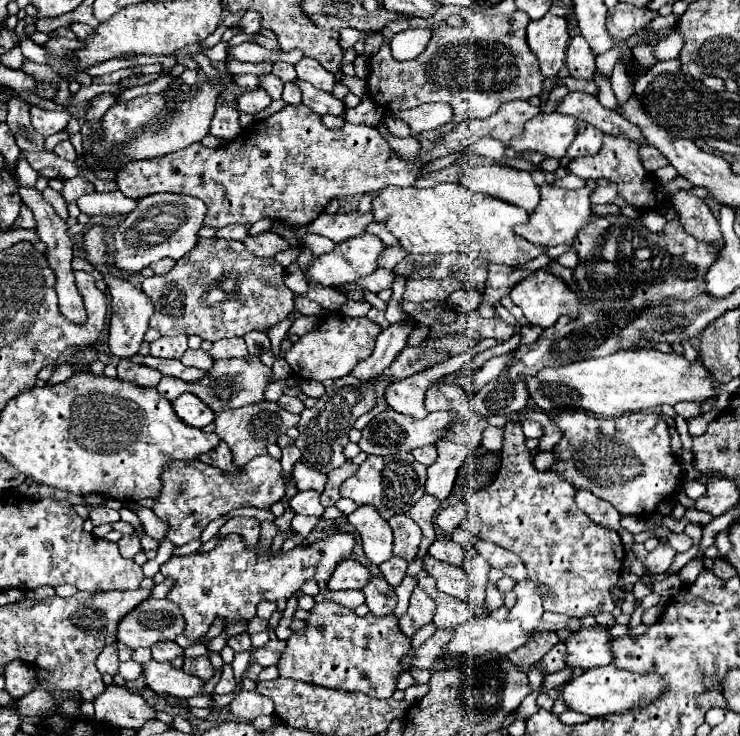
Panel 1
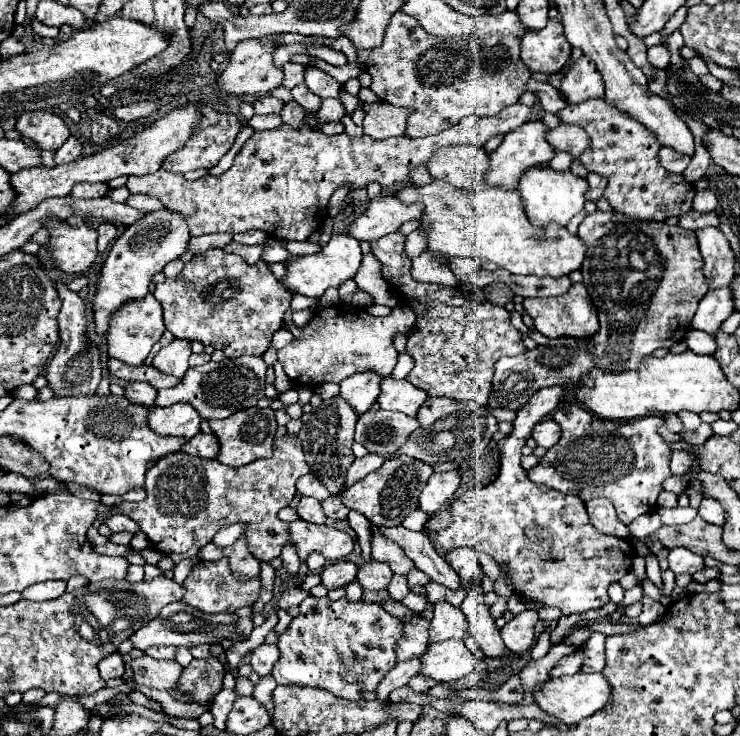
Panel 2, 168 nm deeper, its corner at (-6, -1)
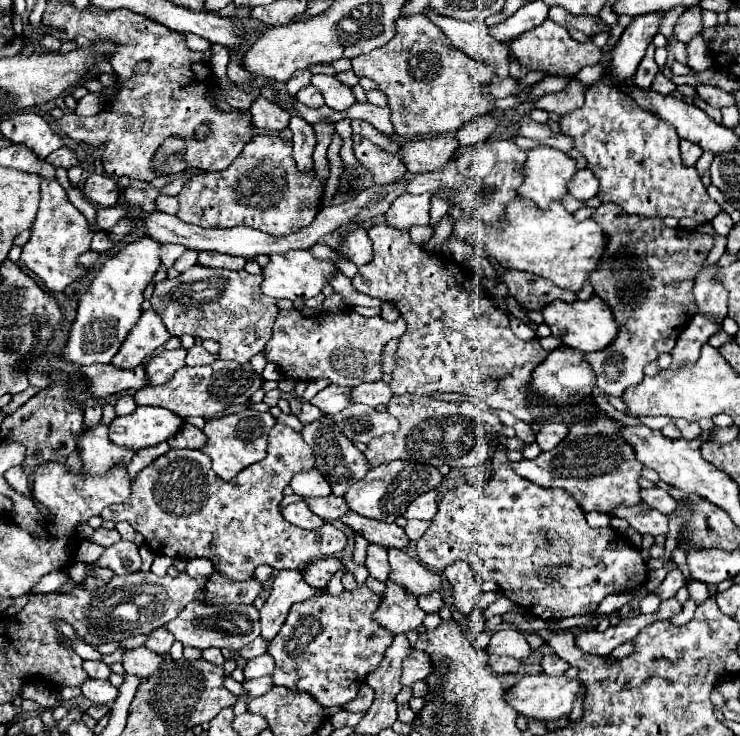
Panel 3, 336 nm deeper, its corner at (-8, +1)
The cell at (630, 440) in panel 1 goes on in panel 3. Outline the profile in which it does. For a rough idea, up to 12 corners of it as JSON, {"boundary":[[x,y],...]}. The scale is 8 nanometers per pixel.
{"boundary":[[612,418],[512,470],[586,510],[640,504],[642,464]]}

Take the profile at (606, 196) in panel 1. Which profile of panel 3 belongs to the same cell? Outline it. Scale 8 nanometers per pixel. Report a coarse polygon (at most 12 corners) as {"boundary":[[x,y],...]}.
{"boundary":[[584,168],[568,182],[568,192],[578,200],[596,196],[598,182]]}

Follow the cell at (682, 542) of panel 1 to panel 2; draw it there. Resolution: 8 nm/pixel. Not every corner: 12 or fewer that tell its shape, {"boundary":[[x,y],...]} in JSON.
{"boundary":[[676,506],[658,508],[666,526],[694,520],[698,510]]}

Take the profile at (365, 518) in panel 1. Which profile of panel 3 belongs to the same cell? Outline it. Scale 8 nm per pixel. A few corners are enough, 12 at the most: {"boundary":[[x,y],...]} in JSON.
{"boundary":[[388,548],[388,578],[418,598],[442,576],[404,550]]}

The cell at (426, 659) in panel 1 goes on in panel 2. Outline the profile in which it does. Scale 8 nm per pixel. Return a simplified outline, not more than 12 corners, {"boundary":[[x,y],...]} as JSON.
{"boundary":[[404,660],[380,682],[378,700],[394,688],[406,686],[418,674],[418,660]]}

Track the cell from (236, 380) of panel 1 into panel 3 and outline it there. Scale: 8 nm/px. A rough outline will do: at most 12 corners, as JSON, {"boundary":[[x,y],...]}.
{"boundary":[[216,360],[140,388],[138,406],[214,416],[262,388],[250,364]]}

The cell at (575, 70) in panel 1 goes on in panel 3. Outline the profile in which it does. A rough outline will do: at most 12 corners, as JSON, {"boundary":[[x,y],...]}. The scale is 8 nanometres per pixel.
{"boundary":[[578,80],[566,90],[536,100],[534,108],[564,114],[584,104]]}

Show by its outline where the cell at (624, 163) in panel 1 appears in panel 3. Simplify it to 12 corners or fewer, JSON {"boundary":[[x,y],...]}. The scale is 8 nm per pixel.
{"boundary":[[606,82],[562,116],[600,202],[632,216],[722,212],[674,126]]}

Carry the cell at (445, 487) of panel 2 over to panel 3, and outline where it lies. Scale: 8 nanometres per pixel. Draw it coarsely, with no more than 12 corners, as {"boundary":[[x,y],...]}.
{"boundary":[[438,490],[416,498],[402,514],[406,520],[432,520]]}

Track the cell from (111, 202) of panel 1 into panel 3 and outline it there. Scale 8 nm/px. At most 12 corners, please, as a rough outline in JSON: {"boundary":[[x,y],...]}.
{"boundary":[[158,196],[158,208],[176,214],[178,198]]}

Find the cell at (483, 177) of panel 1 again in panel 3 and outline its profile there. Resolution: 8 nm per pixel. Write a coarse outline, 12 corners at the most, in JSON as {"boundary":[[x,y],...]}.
{"boundary":[[448,134],[408,140],[400,156],[408,172],[440,170],[456,152]]}

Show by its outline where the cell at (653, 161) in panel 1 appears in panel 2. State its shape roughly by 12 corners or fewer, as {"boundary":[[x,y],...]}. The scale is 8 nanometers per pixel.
{"boundary":[[660,148],[660,164],[682,174],[688,158],[672,148]]}

